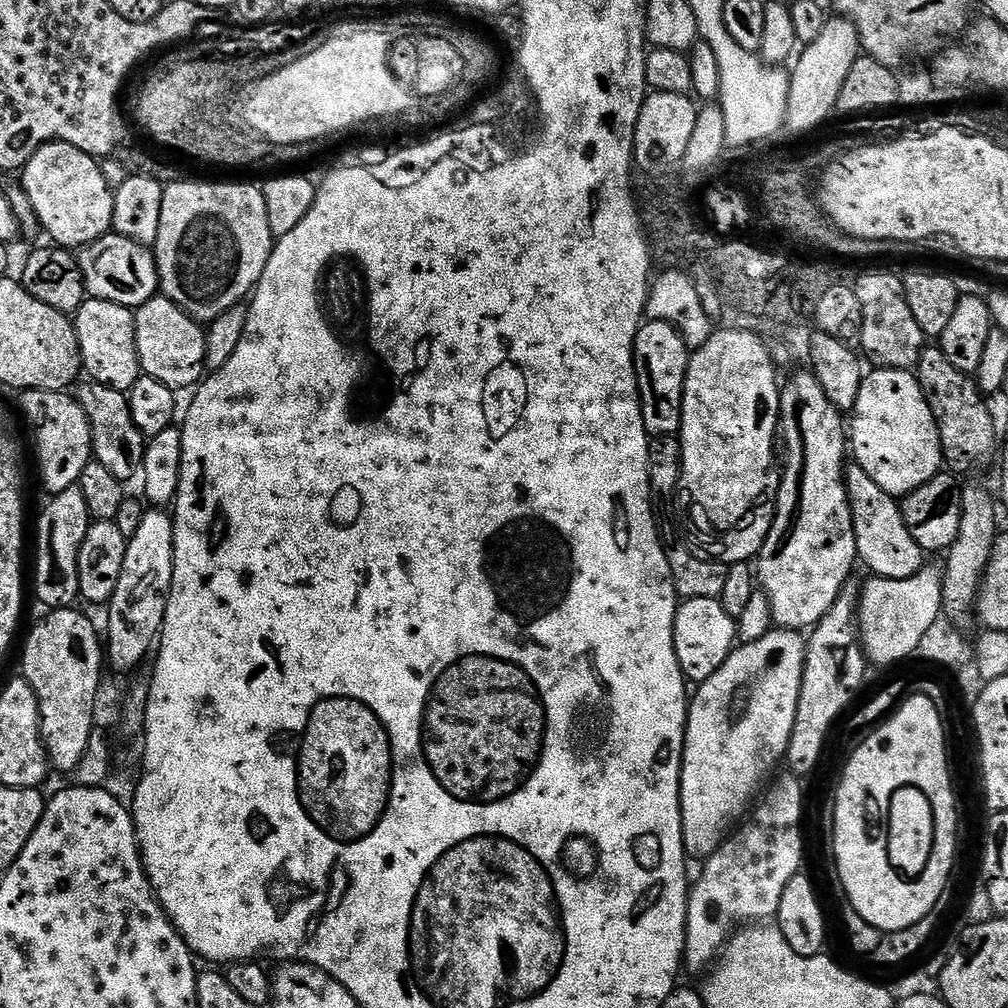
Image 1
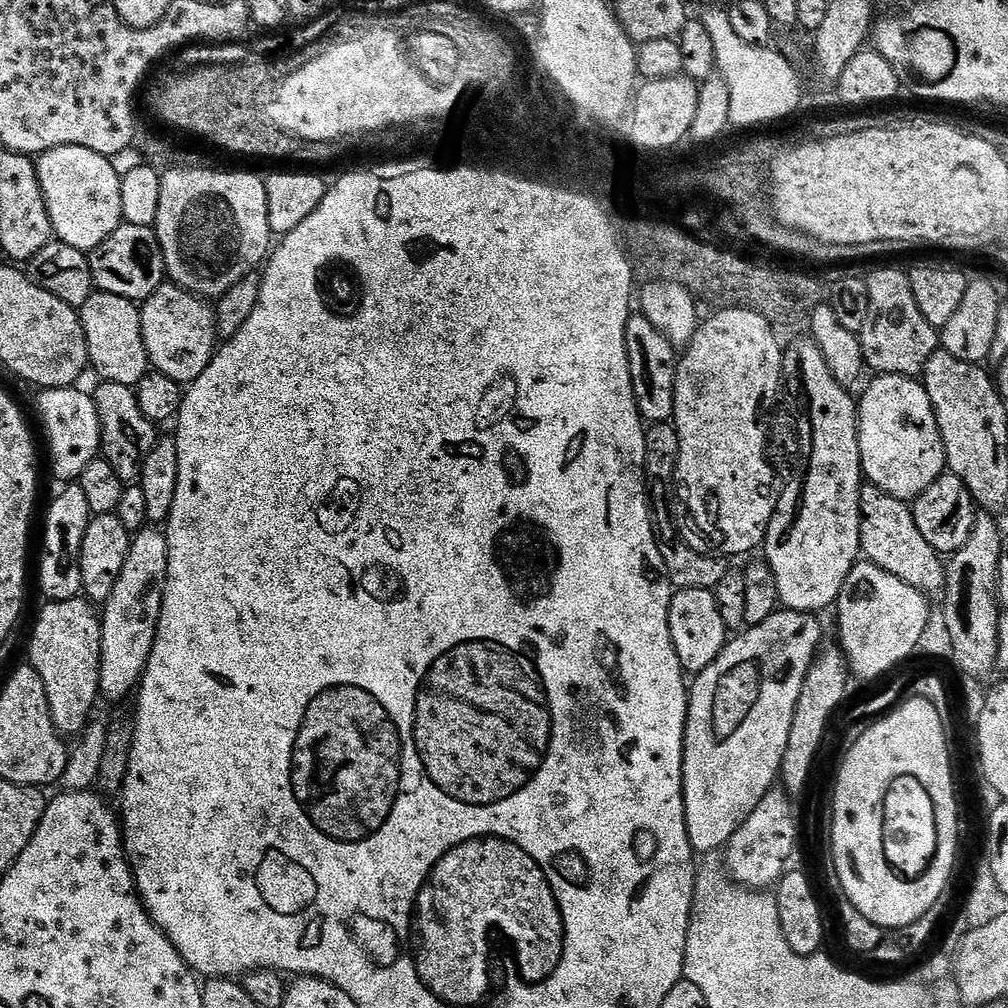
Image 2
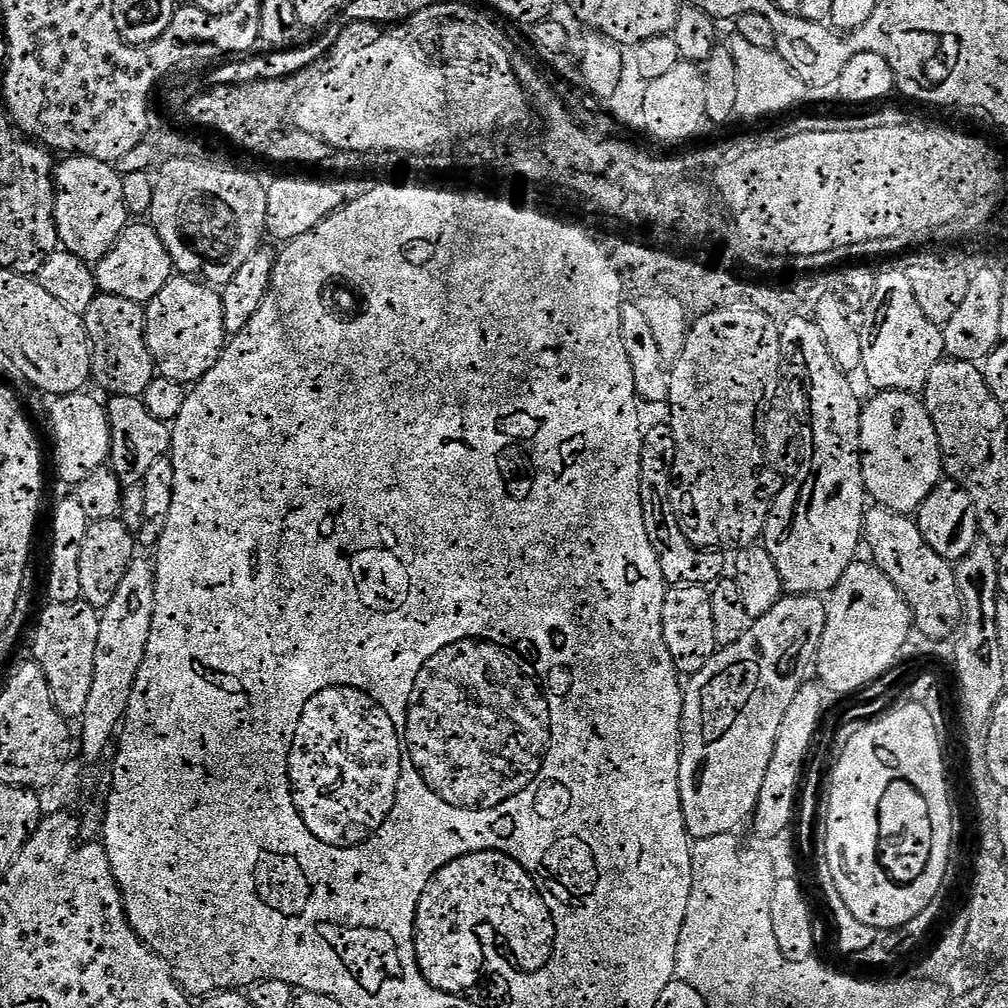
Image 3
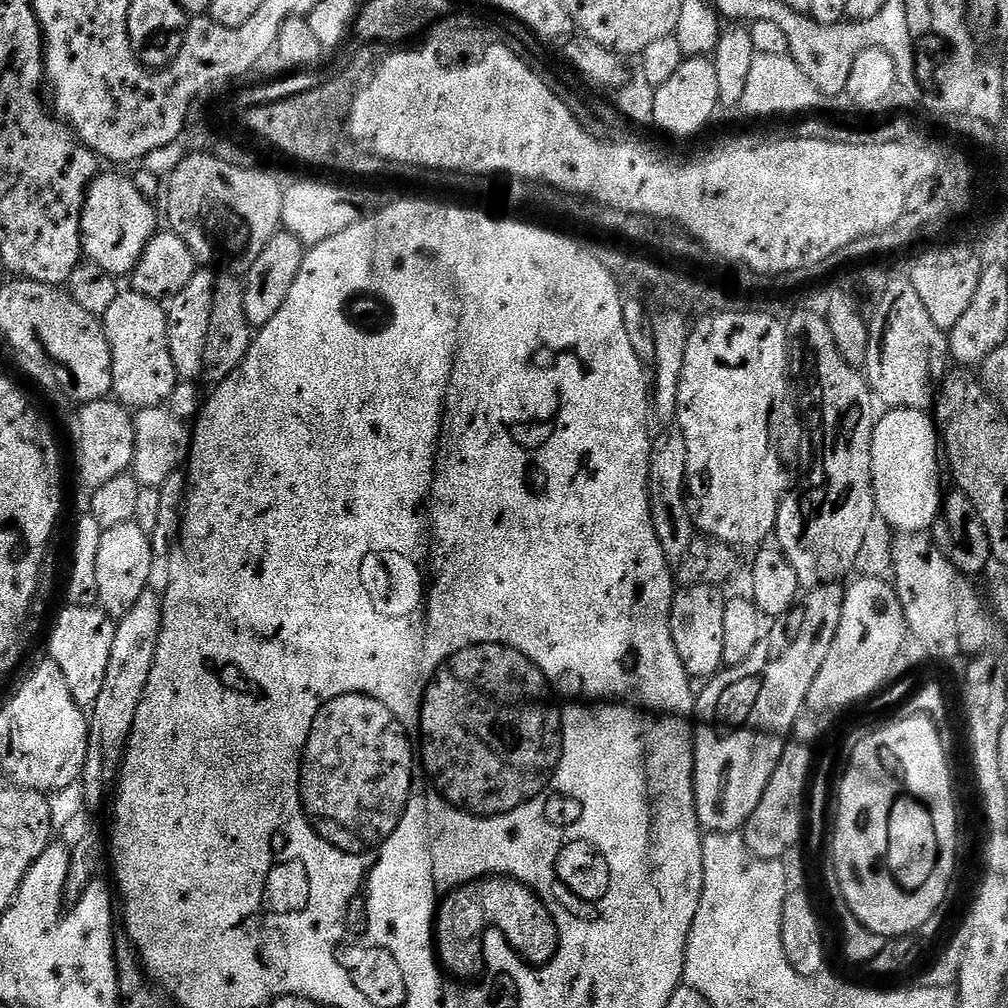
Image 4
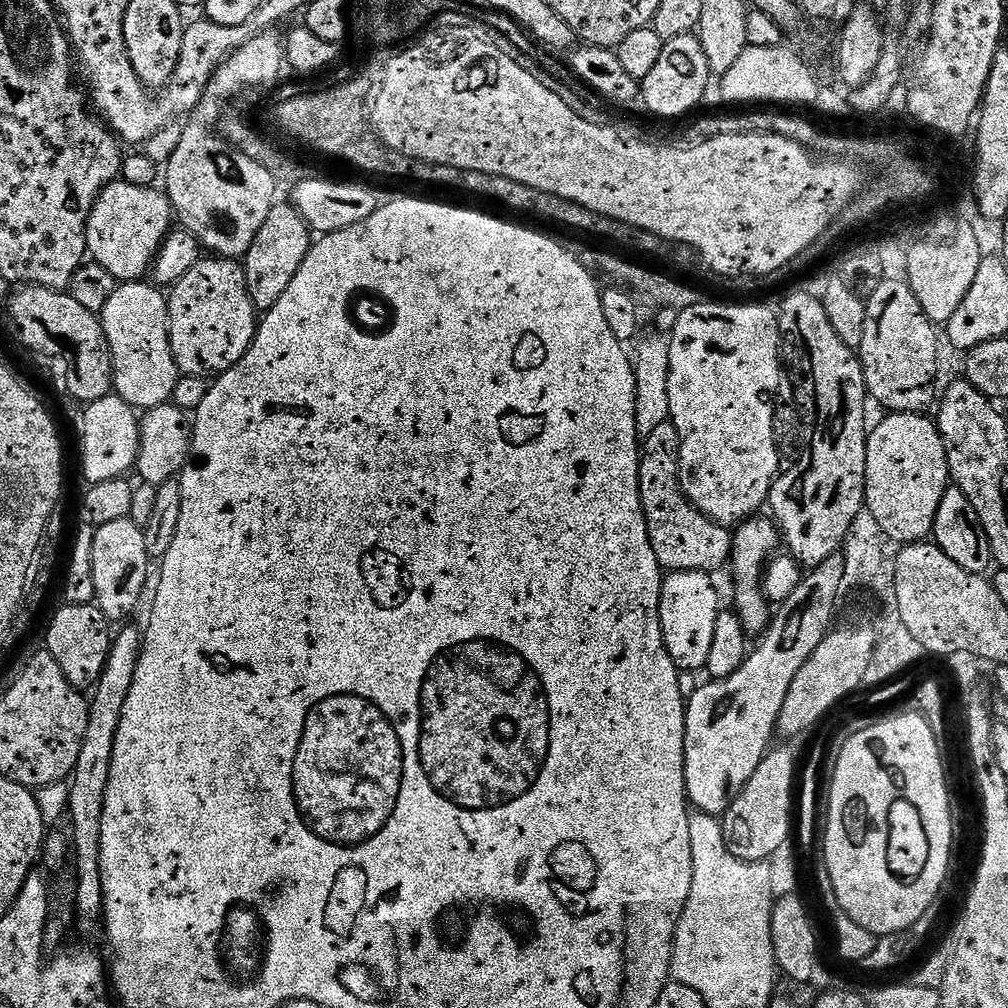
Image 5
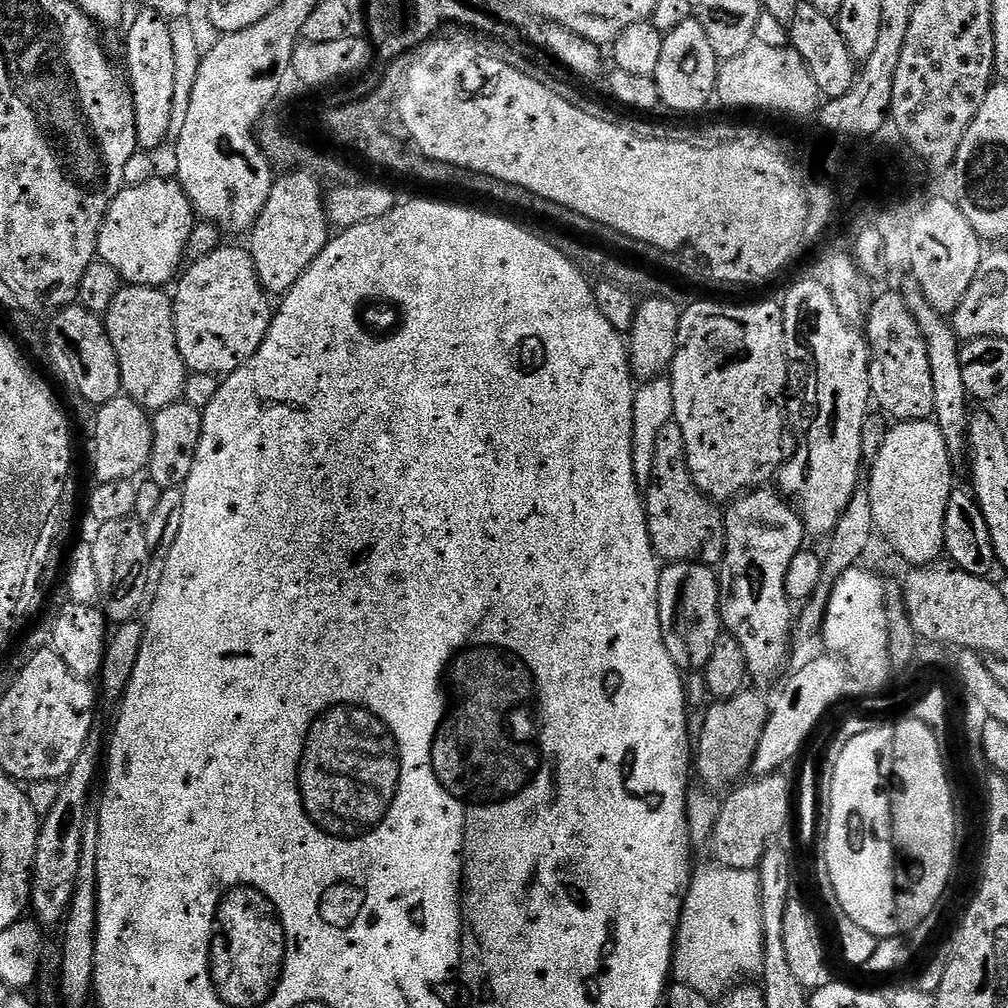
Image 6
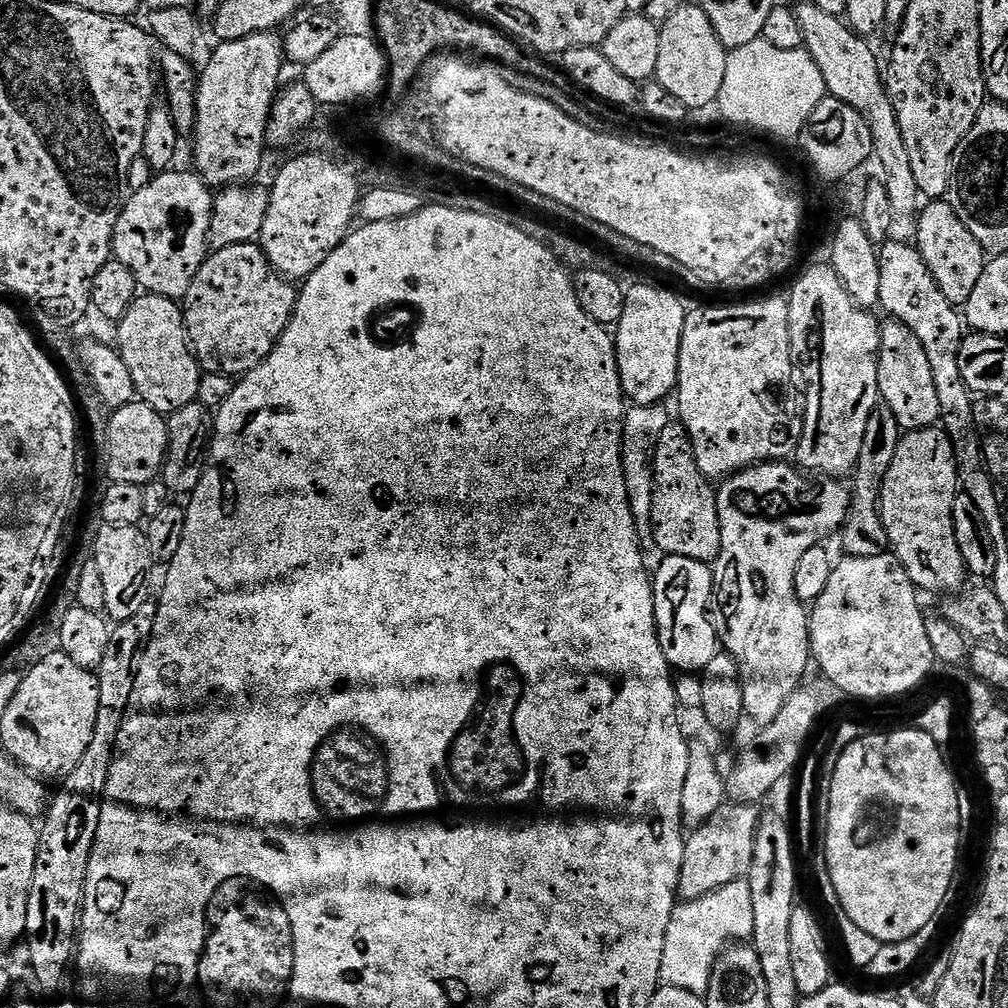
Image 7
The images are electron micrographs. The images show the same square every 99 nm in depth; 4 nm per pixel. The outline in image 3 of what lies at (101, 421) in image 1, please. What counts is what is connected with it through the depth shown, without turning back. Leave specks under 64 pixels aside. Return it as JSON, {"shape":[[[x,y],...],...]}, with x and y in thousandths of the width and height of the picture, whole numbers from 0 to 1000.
{"shape":[[[111,393],[108,398],[105,404],[111,432],[109,463],[120,480],[142,481],[143,477],[150,473],[151,463],[168,451],[171,443],[168,422],[153,415],[153,411],[149,411],[149,407],[138,393]]]}

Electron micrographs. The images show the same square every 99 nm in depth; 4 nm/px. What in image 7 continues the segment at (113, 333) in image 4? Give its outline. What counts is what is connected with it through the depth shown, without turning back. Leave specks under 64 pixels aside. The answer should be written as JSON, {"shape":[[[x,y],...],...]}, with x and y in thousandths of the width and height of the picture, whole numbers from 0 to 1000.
{"shape":[[[136,293],[116,325],[114,340],[133,375],[136,394],[142,400],[160,411],[167,411],[197,394],[200,362],[188,338],[183,311],[176,299],[166,298],[164,294]]]}

